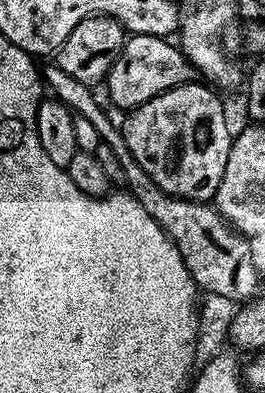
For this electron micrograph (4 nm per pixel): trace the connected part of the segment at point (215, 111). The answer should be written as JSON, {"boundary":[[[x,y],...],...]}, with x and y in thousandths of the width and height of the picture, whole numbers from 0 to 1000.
{"boundary":[[[751,209],[691,211],[551,257],[532,272],[494,275],[479,285],[483,305],[460,313],[475,369],[491,369],[491,389],[506,389],[521,420],[536,420],[536,430],[551,430],[551,440],[566,440],[566,450],[581,450],[626,491],[668,496],[679,506],[728,506],[740,517],[811,509],[838,440],[853,440],[853,410],[883,351],[879,336],[860,336],[860,303],[845,295],[826,247],[811,242],[819,234]]]}

